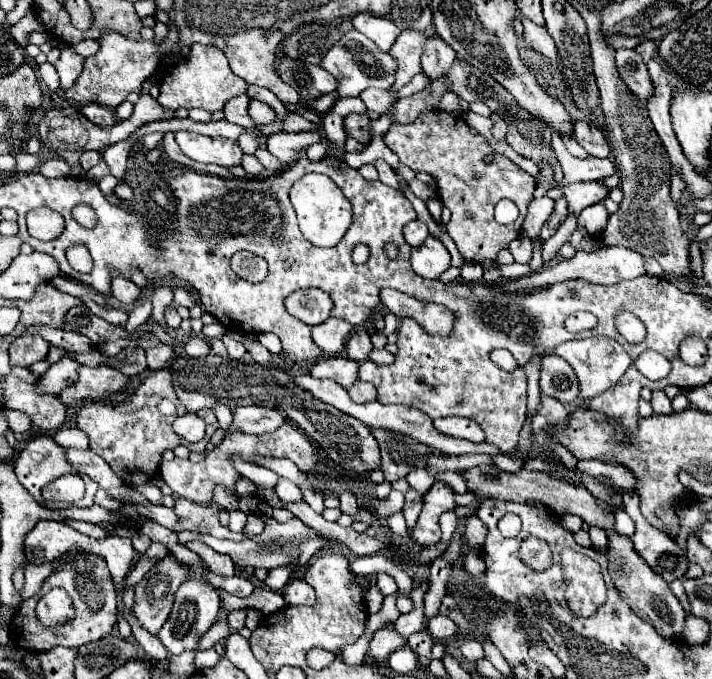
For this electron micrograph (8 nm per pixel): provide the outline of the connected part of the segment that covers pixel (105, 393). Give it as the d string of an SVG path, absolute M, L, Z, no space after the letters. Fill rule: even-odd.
M101 365L101 367L81 367L79 369L79 379L75 385L63 389L59 393L59 399L65 405L77 405L83 399L107 399L109 395L125 389L125 385L129 383L129 377L125 377L121 371Z

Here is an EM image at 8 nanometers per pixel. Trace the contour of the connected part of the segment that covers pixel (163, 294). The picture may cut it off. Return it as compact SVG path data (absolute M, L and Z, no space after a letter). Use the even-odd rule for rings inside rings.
M169 286L154 287L152 290L152 317L163 329L168 327L164 317L164 310L166 306L172 303L173 297L173 290Z

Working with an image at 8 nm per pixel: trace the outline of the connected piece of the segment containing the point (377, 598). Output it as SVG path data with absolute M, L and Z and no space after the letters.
M371 583L369 591L367 591L367 595L365 595L365 601L367 601L367 611L369 611L371 615L373 615L373 613L377 613L377 611L381 609L383 595L379 593L379 589L377 589L377 585L375 585L375 583Z

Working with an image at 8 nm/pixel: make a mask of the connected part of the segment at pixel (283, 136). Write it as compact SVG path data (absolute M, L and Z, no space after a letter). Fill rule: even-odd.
M275 133L267 139L267 151L289 165L297 159L297 153L301 153L307 145L319 141L317 137L317 133Z

